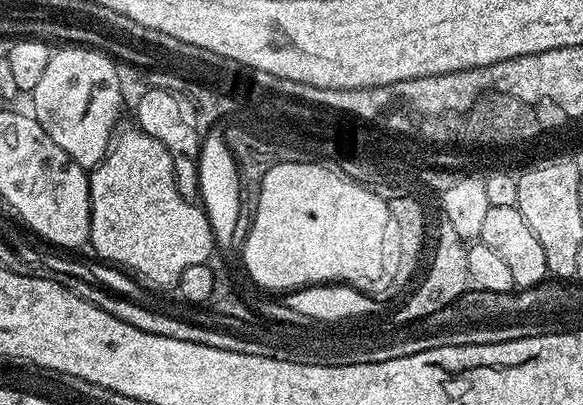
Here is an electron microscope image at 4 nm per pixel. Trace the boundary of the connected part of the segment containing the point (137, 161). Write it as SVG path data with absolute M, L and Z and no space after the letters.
M138 126L121 127L113 135L111 144L101 162L91 169L88 177L90 190L90 230L88 238L90 248L97 252L101 261L119 266L129 273L135 274L141 281L153 284L156 288L175 289L182 273L189 266L207 264L213 258L212 250L217 247L212 236L207 214L200 204L191 204L178 194L178 186L174 182L174 162L170 158L170 150L158 142L158 138L150 138Z

